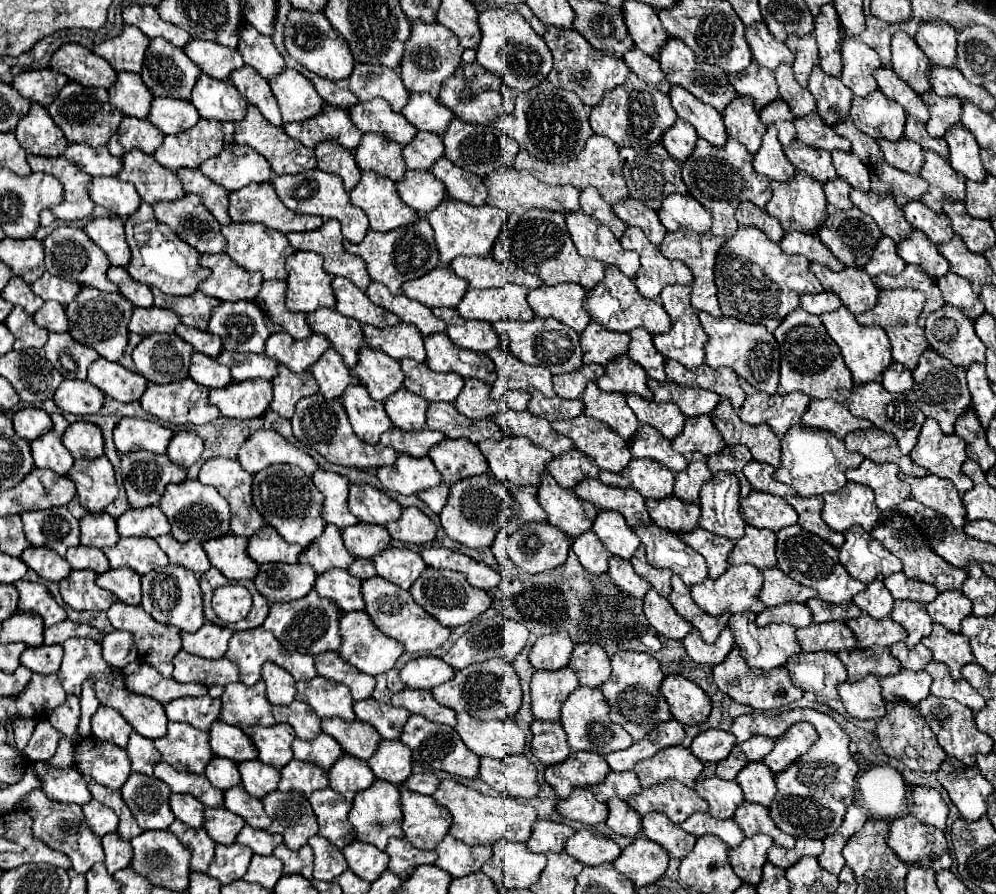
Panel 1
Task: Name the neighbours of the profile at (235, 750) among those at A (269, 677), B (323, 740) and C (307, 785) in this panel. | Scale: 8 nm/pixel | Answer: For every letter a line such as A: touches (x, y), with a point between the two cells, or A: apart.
A: apart
B: apart
C: apart

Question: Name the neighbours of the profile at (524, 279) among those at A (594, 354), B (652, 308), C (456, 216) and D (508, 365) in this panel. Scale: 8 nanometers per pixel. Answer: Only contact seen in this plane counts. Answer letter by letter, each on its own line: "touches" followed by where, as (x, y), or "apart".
A: apart
B: apart
C: touches (469, 255)
D: apart

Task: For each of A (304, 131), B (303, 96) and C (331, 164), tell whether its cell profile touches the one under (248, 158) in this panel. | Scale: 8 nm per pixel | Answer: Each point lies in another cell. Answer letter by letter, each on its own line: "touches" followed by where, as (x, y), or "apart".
A: apart
B: apart
C: apart

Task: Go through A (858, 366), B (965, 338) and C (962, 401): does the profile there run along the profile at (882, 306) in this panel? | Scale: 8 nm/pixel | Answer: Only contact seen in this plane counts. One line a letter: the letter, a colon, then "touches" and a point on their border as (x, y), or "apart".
A: touches (884, 333)
B: touches (926, 338)
C: touches (919, 359)

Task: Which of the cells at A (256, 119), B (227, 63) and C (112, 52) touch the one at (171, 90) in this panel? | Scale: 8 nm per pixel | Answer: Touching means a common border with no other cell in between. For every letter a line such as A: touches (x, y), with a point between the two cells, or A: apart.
A: apart
B: touches (192, 60)
C: touches (143, 56)

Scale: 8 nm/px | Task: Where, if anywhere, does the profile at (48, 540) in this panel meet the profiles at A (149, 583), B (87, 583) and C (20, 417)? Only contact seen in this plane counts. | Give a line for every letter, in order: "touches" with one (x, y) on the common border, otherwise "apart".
A: apart
B: apart
C: apart

